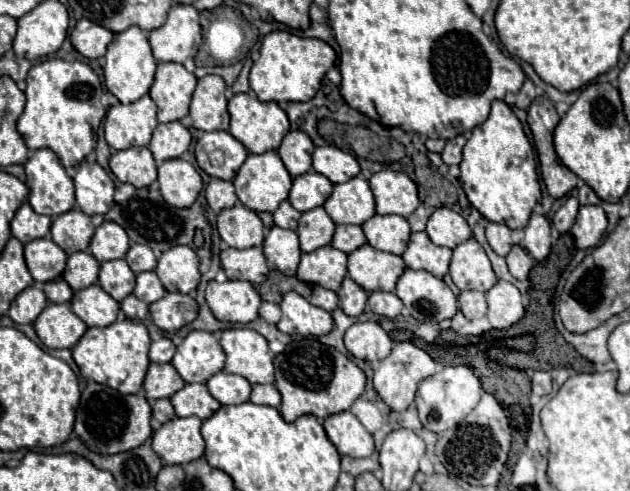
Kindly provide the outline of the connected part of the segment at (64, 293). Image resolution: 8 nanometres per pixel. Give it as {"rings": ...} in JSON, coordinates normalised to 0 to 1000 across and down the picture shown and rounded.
{"rings":[[[87,566],[81,574],[71,574],[68,595],[87,619],[106,619],[113,611],[113,603],[116,603],[116,591],[110,587],[110,578],[100,566]]]}

